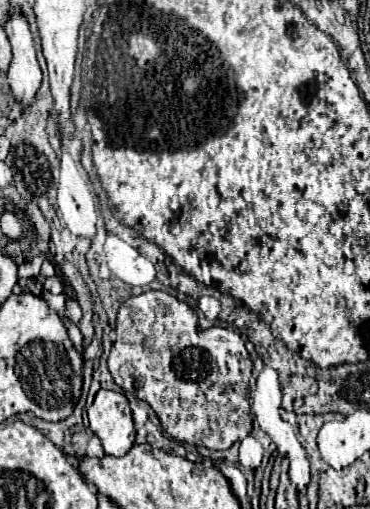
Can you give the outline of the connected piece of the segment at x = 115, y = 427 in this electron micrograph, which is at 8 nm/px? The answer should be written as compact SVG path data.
M101 389L89 407L91 431L101 439L107 455L121 457L135 443L135 425L123 393Z

